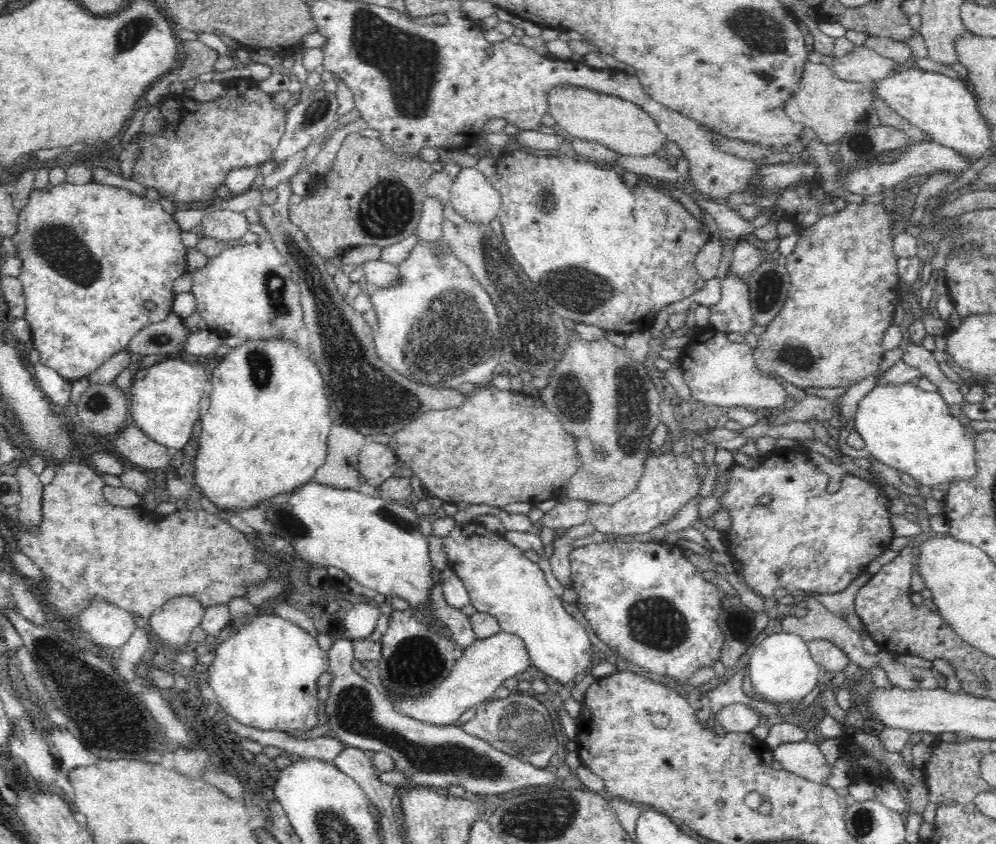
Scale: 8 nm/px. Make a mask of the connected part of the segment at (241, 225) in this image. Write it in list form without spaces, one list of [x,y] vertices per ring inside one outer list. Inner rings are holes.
[[[229,210],[207,213],[201,219],[203,236],[216,238],[222,242],[242,238],[248,232],[248,224],[244,213]]]

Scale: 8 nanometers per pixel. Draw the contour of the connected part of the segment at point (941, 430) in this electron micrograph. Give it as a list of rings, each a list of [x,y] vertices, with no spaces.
[[[882,384],[871,390],[860,400],[854,416],[854,428],[865,442],[865,449],[879,462],[896,468],[910,483],[919,486],[926,493],[931,488],[946,488],[950,482],[971,480],[977,476],[974,444],[978,430],[971,425],[962,425],[959,414],[946,404],[943,396],[924,391],[918,384]]]

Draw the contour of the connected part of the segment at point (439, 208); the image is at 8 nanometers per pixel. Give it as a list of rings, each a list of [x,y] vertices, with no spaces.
[[[427,196],[422,202],[422,214],[417,228],[419,242],[443,240],[444,204],[435,196]]]

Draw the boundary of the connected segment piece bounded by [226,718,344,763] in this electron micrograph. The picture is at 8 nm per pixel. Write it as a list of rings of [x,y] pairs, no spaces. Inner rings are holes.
[[[227,718],[226,722],[242,738],[250,738],[262,746],[276,746],[281,751],[298,754],[298,756],[305,756],[306,758],[332,763],[337,758],[336,756],[344,750],[344,743],[331,734],[305,740],[292,737],[291,733],[280,732],[279,730],[258,730],[244,726],[232,718]]]

